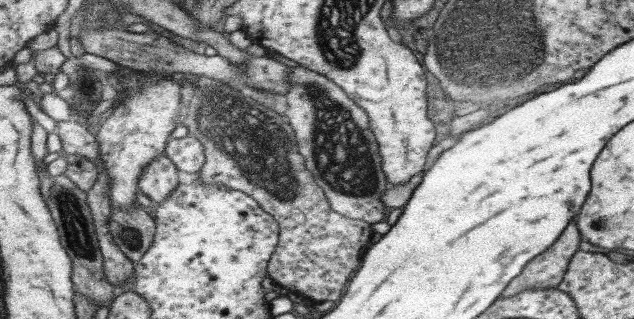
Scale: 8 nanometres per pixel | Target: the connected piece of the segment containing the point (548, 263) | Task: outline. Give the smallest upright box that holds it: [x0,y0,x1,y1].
[498,221,580,297]

